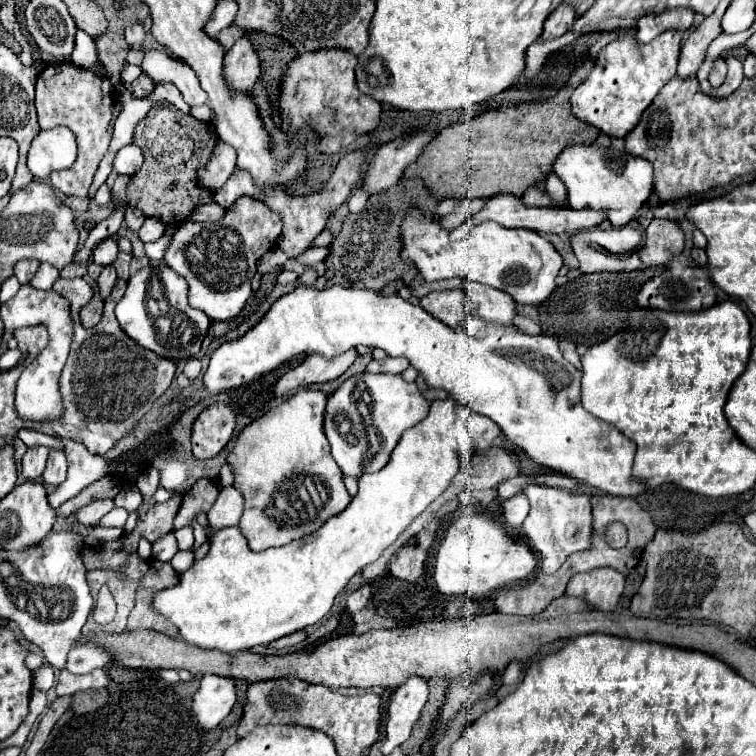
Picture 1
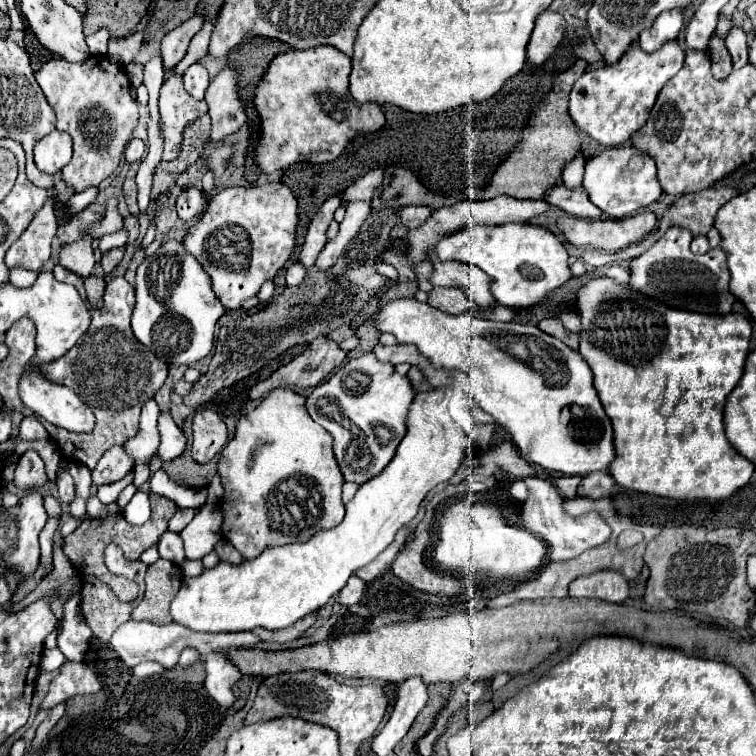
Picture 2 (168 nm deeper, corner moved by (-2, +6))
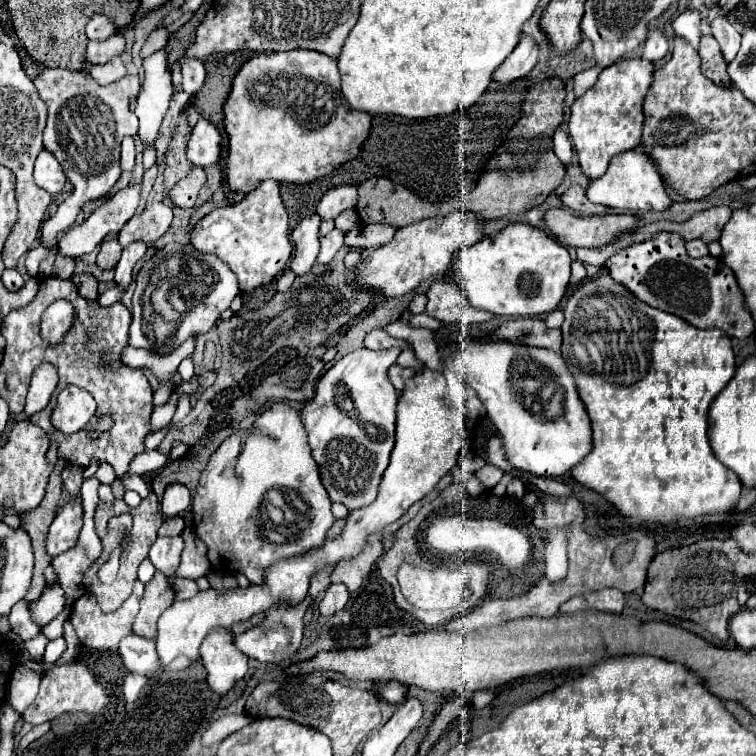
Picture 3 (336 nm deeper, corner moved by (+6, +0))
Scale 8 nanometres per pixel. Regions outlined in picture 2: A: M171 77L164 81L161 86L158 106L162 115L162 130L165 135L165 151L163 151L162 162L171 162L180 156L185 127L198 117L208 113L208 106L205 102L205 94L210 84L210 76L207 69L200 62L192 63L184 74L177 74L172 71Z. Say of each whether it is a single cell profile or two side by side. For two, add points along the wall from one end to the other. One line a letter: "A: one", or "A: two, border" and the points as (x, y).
A: two, border (182, 74), (181, 77), (185, 90), (195, 98), (203, 100)

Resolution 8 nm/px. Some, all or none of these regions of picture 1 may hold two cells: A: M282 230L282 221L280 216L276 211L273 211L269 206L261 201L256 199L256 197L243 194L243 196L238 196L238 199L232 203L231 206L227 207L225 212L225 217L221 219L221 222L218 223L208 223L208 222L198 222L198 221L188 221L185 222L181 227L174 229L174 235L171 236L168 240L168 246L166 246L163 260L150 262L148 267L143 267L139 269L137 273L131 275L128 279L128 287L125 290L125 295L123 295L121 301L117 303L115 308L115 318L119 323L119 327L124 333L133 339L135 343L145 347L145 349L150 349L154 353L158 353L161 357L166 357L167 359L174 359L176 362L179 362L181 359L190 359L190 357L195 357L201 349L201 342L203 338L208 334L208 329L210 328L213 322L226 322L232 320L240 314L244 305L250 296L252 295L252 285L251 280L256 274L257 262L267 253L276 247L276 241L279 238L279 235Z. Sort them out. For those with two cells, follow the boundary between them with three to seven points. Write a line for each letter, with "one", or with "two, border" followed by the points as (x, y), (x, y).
A: two, border (163, 259), (164, 264), (174, 270), (185, 281), (188, 304), (199, 309), (212, 322)

